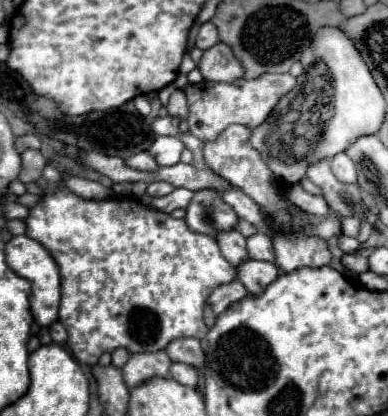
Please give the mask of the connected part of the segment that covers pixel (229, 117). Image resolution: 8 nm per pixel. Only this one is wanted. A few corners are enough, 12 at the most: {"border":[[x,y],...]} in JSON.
{"border":[[295,77],[189,83],[189,131],[213,141],[225,127],[255,129]]}

